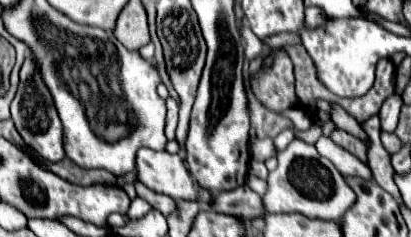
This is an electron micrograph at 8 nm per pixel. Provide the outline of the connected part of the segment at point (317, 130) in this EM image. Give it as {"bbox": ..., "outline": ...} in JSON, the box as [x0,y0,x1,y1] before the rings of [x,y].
{"bbox":[295,125,323,144],"outline":[[[313,125],[306,131],[295,132],[295,137],[304,140],[308,144],[315,144],[315,142],[323,135],[322,128],[317,125]]]}

